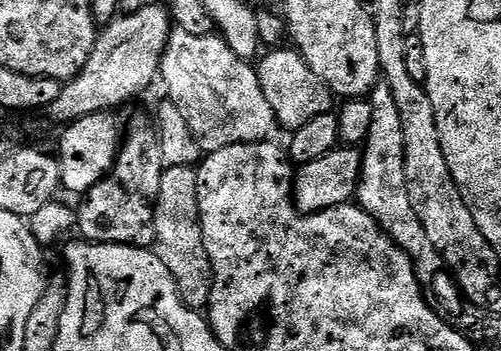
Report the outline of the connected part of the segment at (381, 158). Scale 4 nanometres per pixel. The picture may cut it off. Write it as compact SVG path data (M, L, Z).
M382 83L375 86L369 94L373 107L373 120L369 127L369 135L362 146L363 170L359 176L357 204L384 229L405 251L408 259L415 264L415 274L419 284L429 287L439 273L444 272L442 255L429 243L429 235L425 235L425 227L421 219L417 219L417 211L413 211L413 203L409 203L409 187L405 183L405 131L401 131L401 114L393 99L393 91Z

